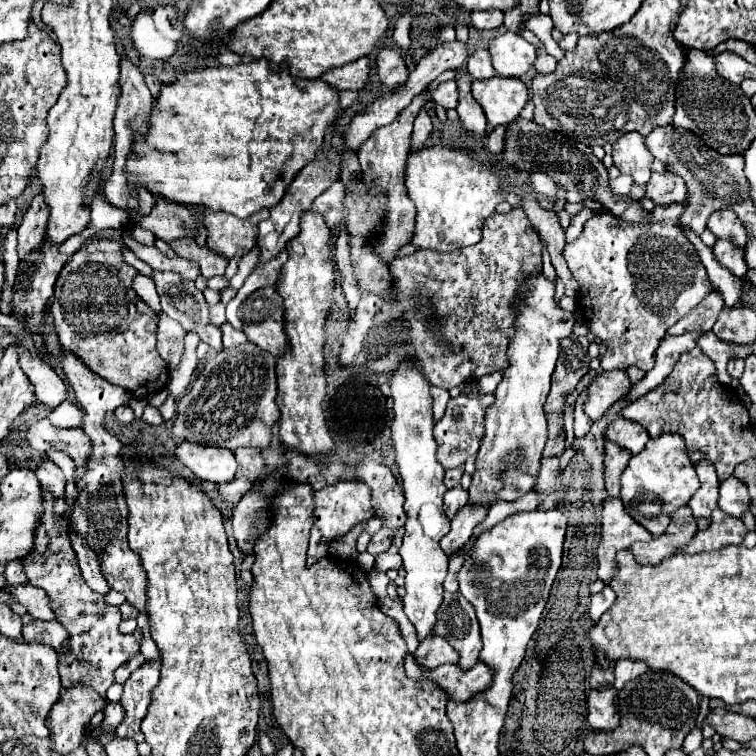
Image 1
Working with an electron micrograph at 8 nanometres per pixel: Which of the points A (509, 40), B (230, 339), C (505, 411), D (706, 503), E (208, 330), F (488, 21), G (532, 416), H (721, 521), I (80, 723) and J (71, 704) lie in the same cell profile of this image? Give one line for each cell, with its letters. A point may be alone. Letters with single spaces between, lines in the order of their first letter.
A
B
C G
D
E
F
H
I J

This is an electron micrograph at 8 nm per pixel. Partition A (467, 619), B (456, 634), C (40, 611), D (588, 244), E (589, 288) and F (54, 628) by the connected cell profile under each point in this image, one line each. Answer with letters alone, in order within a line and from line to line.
A B
C
D E
F

